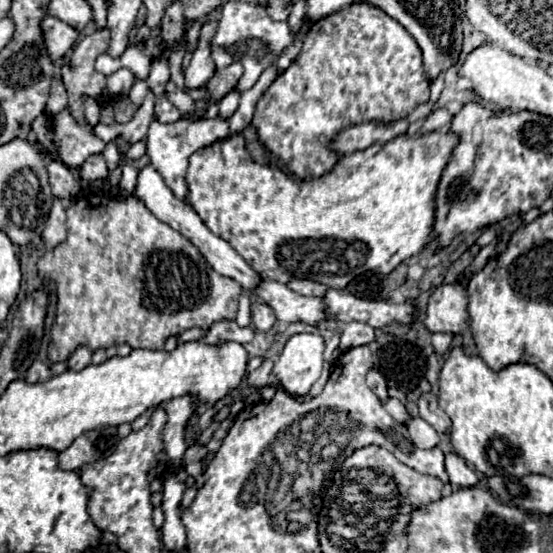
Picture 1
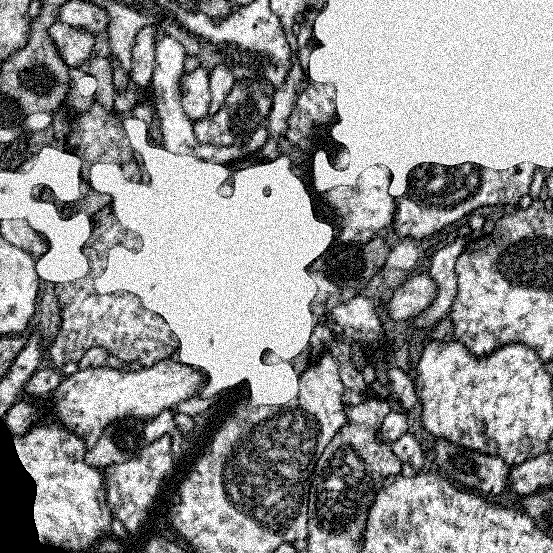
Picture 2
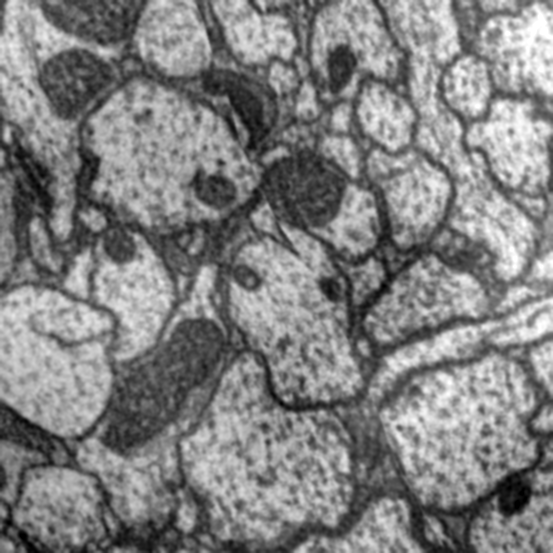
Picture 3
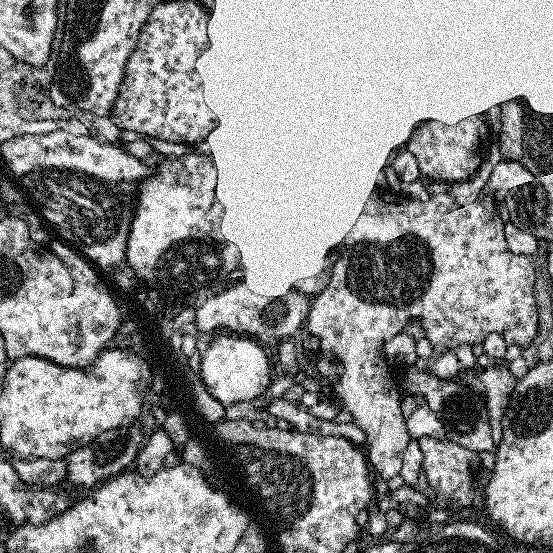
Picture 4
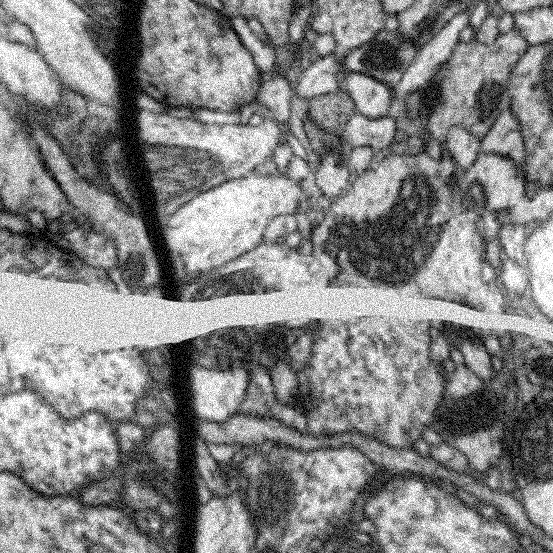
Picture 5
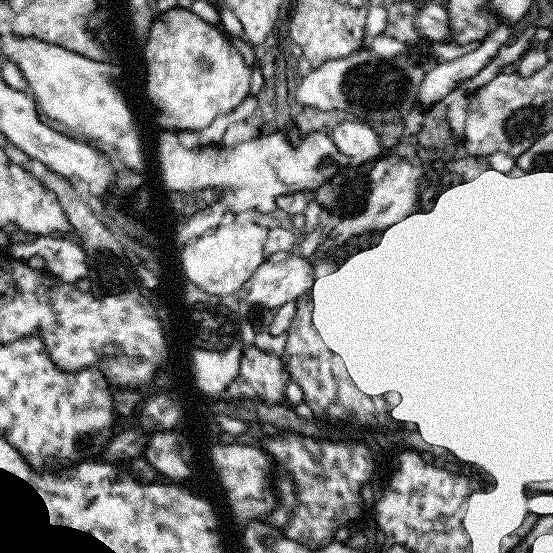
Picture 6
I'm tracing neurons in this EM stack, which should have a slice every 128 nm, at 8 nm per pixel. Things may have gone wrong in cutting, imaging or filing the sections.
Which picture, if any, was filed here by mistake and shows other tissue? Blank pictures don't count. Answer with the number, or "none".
3

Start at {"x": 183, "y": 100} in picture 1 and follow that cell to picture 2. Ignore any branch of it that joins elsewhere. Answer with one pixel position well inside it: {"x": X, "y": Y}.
{"x": 195, "y": 97}

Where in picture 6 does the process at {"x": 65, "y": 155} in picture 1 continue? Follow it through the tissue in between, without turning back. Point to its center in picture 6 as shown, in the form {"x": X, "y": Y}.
{"x": 513, "y": 114}

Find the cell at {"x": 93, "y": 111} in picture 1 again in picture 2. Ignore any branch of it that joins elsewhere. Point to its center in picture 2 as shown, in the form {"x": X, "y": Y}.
{"x": 101, "y": 76}

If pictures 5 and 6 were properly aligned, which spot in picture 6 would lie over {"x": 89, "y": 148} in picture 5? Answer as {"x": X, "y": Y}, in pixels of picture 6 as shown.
{"x": 71, "y": 170}

